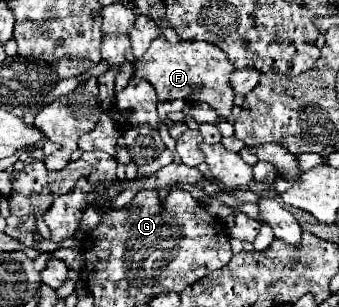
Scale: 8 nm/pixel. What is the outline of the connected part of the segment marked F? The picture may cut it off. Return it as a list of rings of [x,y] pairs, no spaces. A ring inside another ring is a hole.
[[[157,36],[147,52],[135,58],[133,76],[147,80],[155,92],[159,102],[169,100],[191,100],[191,102],[205,102],[209,104],[219,118],[229,118],[233,108],[233,90],[229,86],[229,74],[233,72],[233,64],[217,46],[209,46],[203,50],[203,42],[195,44],[167,44],[167,40]]]

